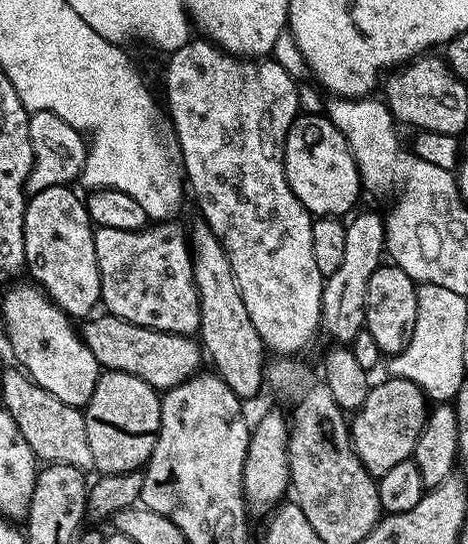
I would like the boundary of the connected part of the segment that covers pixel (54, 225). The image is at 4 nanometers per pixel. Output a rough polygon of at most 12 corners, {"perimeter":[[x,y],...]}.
{"perimeter":[[60,184],[28,197],[32,283],[70,318],[101,304],[95,225]]}

